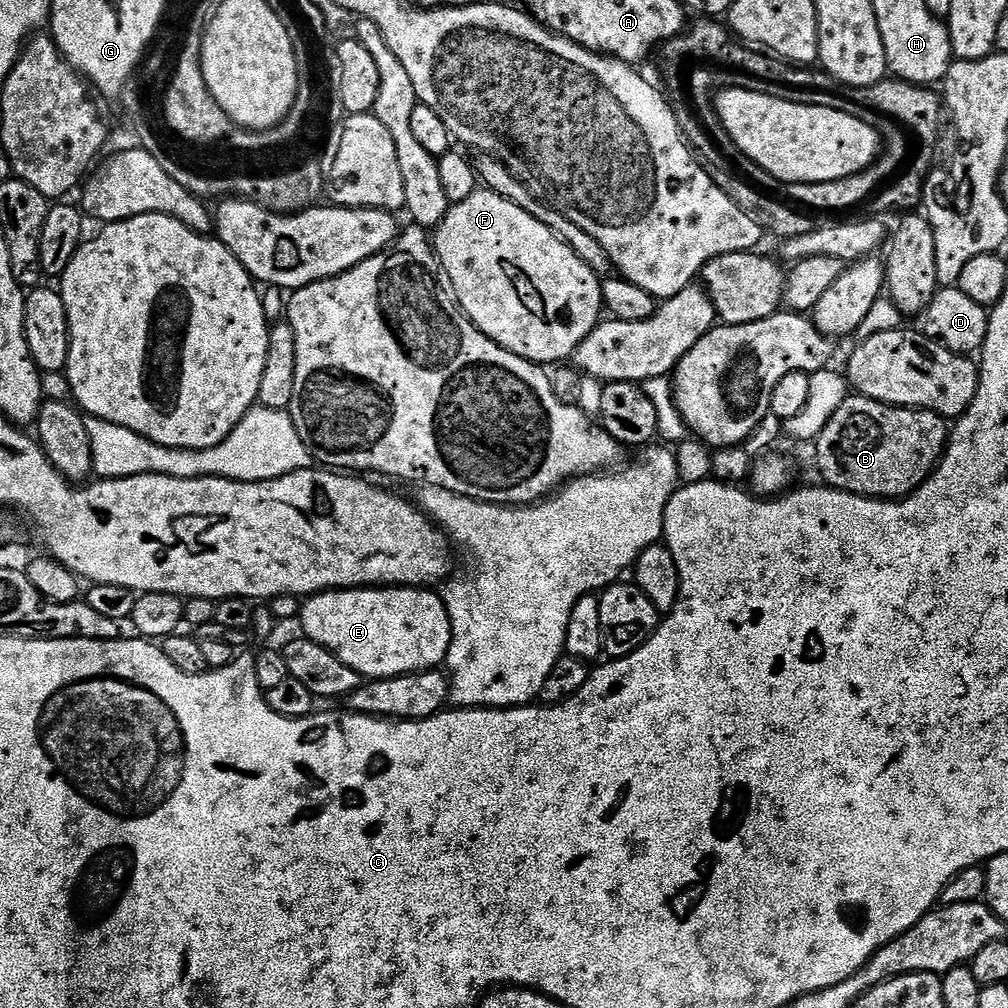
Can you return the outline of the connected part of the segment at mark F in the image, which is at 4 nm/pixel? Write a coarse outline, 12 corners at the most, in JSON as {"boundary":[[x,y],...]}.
{"boundary":[[478,190],[434,251],[460,311],[533,364],[575,357],[604,289],[522,206]]}

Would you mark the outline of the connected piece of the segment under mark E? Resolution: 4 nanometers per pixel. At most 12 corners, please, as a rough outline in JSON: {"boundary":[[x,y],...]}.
{"boundary":[[439,591],[318,592],[298,624],[350,670],[385,680],[440,668]]}

